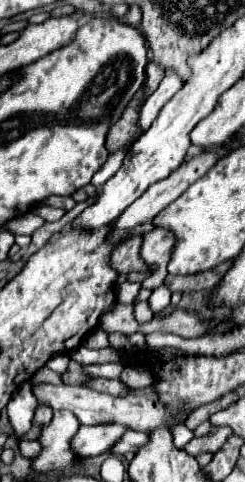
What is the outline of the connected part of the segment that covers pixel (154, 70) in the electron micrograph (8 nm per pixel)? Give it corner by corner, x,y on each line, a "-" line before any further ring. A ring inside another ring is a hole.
150,60
150,62
148,62
148,66
146,66
146,74
148,74
148,78
146,78
148,90
150,90
150,92
154,92
154,90
158,88
158,84
162,82
164,70
162,70
162,66
158,66
154,60

